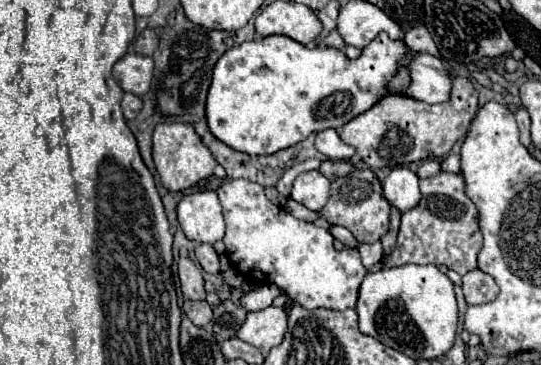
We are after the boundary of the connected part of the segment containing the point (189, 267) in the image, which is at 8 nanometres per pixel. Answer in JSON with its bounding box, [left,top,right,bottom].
[179,257,205,299]

